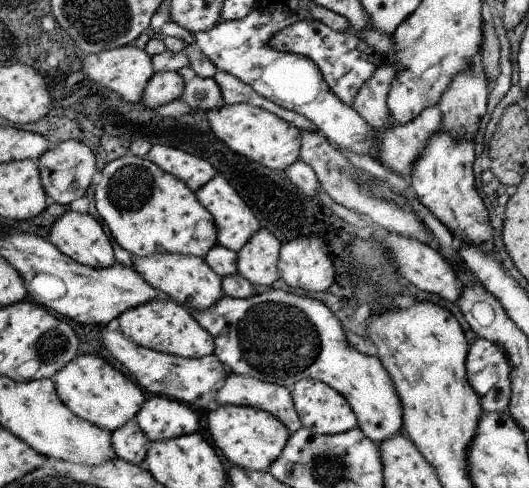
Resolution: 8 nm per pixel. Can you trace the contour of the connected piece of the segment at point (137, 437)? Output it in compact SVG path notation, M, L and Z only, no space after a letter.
M136 418L111 434L113 452L118 459L139 466L147 458L150 442L143 436Z

